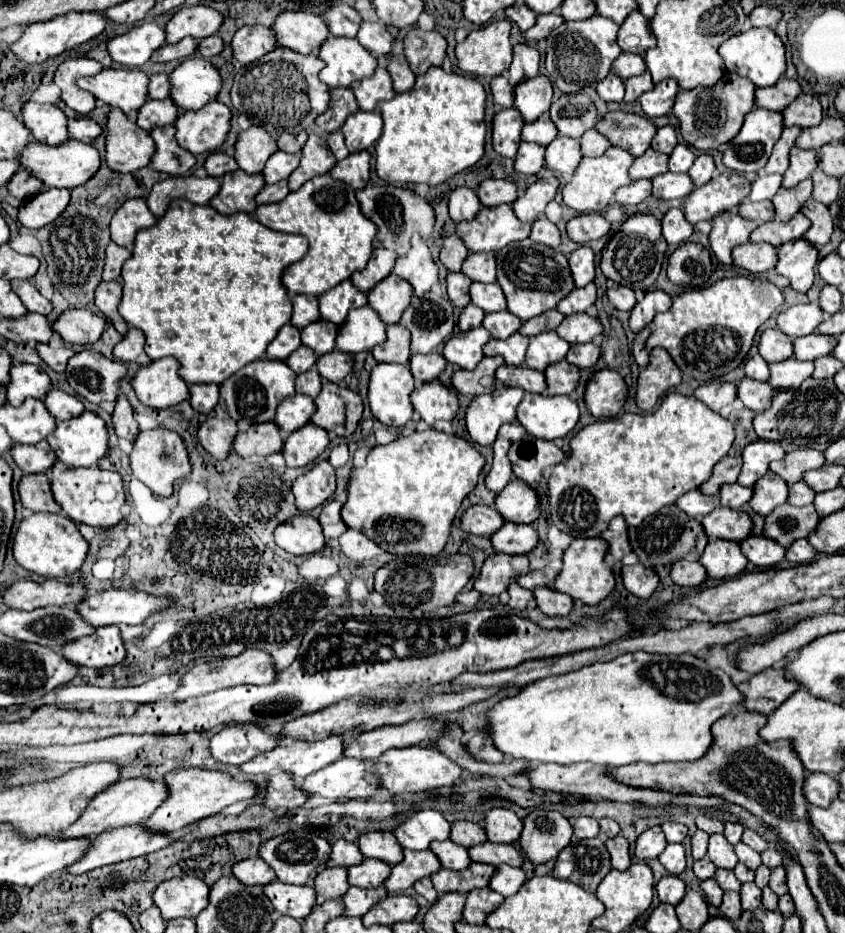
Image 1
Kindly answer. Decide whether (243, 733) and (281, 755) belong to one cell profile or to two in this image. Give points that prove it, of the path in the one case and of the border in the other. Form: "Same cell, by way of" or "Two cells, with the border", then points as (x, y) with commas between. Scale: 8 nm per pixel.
Two cells, with the border (239, 767), (264, 752), (274, 750), (276, 746), (280, 746), (284, 742)

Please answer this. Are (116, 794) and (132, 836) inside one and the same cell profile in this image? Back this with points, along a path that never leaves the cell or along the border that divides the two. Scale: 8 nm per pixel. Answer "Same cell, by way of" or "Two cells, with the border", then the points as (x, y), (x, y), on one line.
Two cells, with the border (90, 839), (99, 836), (101, 833), (109, 832), (110, 830), (115, 830), (116, 828), (141, 825)

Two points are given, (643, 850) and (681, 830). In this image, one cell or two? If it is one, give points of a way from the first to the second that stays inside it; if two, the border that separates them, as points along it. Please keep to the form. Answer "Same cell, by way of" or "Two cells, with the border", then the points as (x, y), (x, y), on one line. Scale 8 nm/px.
Two cells, with the border (660, 823), (662, 830), (664, 831), (666, 840), (669, 843)

